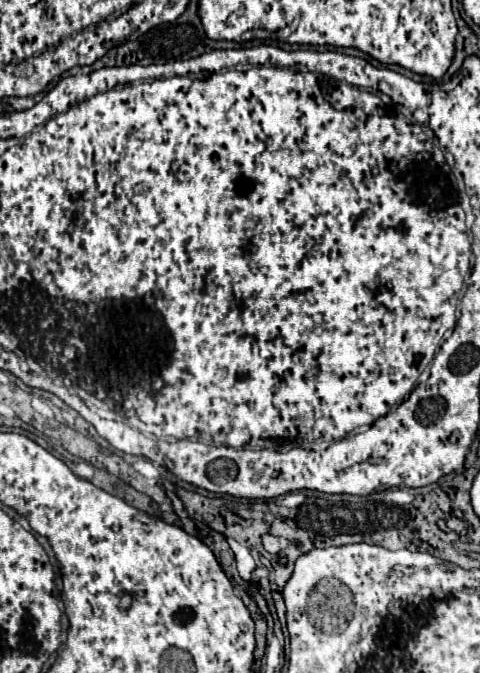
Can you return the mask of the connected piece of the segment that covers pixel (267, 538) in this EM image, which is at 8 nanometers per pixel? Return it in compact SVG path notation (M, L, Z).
M266 533L266 535L262 535L262 545L264 545L264 549L268 551L268 553L272 553L272 555L276 555L276 553L280 553L280 539L276 537L276 535L270 535L270 533Z

